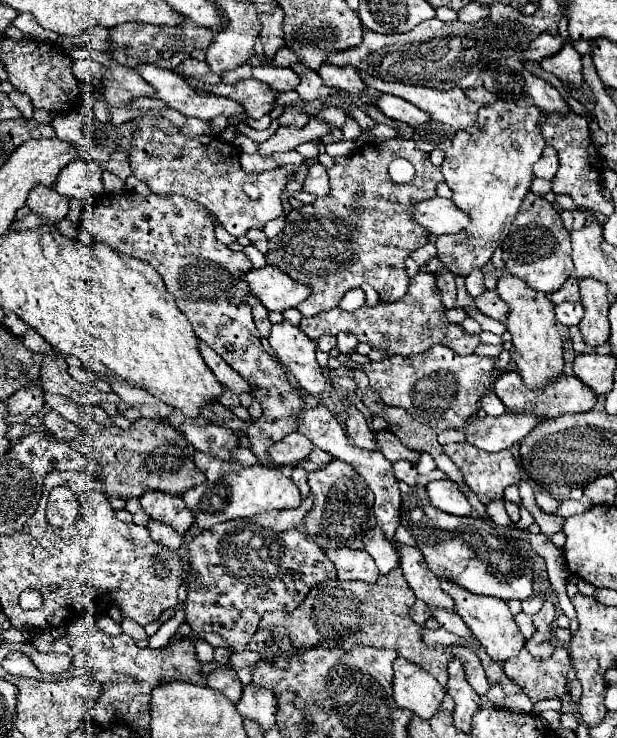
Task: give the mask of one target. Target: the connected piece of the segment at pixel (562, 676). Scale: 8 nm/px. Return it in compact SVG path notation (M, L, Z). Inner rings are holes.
M558 647L546 661L536 661L526 649L518 657L502 663L502 669L516 685L520 685L532 701L548 697L564 697L568 693L566 673L570 671L570 653Z

